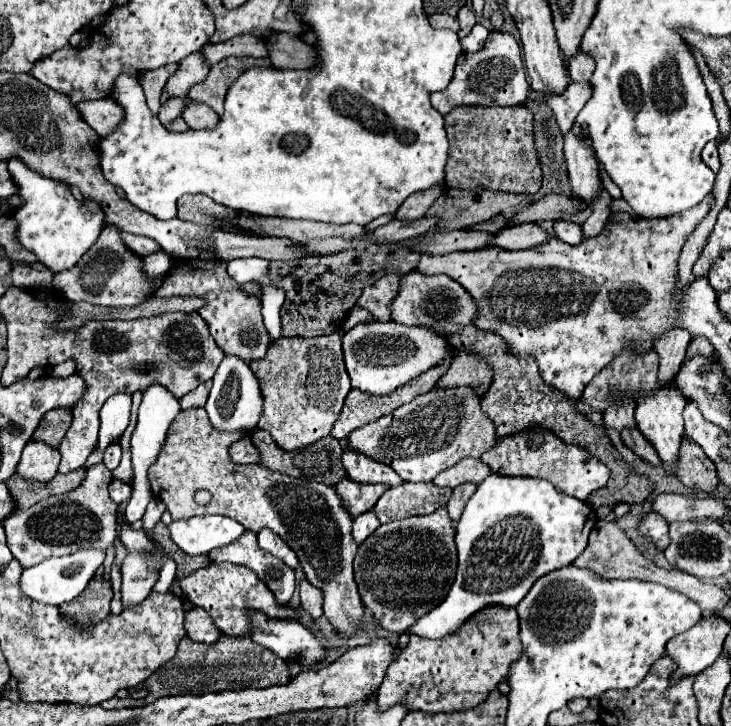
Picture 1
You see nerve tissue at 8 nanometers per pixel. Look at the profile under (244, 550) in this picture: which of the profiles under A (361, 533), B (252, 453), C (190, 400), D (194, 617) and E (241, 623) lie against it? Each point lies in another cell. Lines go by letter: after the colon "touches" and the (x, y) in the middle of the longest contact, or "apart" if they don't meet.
A: apart
B: apart
C: apart
D: apart
E: touches (255, 575)

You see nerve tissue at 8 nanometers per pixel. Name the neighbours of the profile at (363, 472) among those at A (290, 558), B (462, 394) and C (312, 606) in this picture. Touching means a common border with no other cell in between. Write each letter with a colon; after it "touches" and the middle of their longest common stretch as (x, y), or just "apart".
A: apart
B: touches (376, 460)
C: apart

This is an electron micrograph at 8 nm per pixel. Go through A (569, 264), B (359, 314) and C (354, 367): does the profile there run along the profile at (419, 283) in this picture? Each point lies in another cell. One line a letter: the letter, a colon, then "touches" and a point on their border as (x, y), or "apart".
A: touches (457, 283)
B: apart
C: touches (418, 326)

